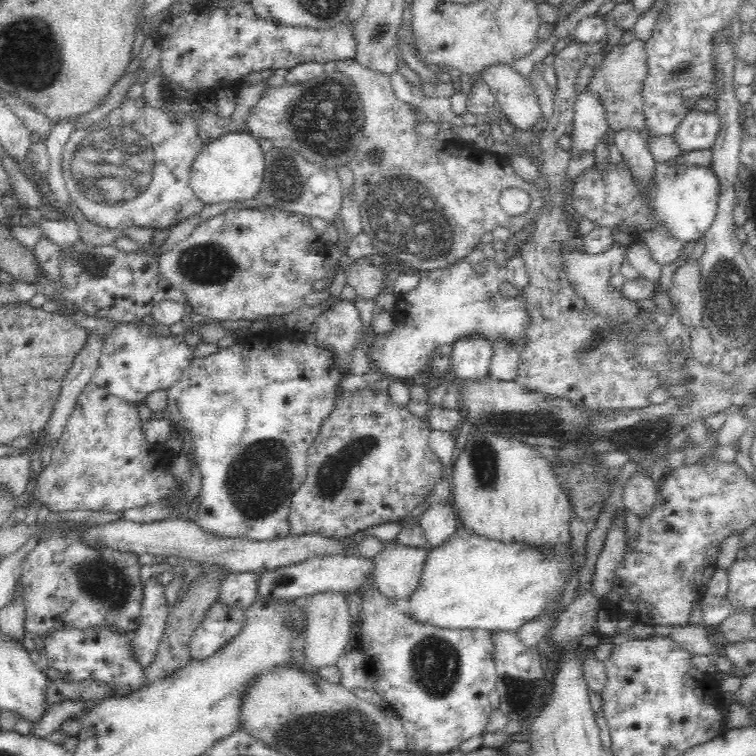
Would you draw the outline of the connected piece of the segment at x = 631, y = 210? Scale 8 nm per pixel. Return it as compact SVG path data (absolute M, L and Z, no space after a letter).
M671 160L658 162L656 164L656 188L650 192L641 190L633 181L628 172L625 162L610 164L610 171L602 174L597 173L594 167L586 169L582 175L573 180L571 206L581 217L586 217L594 222L595 226L607 226L616 228L616 226L625 226L632 232L636 225L644 225L648 229L658 230L662 225L668 227L668 234L676 240L686 243L694 242L710 228L714 222L718 210L718 200L720 200L720 179L716 171L710 164L705 165L682 165L673 164Z

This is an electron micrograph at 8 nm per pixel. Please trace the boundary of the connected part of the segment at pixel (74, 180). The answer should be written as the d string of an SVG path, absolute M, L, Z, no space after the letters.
M142 98L125 100L101 121L76 128L71 134L61 158L63 177L72 202L90 221L110 228L147 226L168 230L179 221L200 214L204 208L204 201L189 183L191 164L202 146L191 114L162 112L146 105Z

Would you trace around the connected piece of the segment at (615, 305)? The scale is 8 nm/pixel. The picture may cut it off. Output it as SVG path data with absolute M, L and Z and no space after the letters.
M615 243L610 250L602 252L602 254L588 254L583 249L576 249L576 245L572 244L570 252L564 258L564 265L567 266L566 271L569 274L569 280L575 286L574 289L600 313L606 313L608 317L612 317L614 321L620 321L622 325L626 321L631 321L639 310L638 301L628 300L624 298L620 291L616 290L610 284L610 278L619 272L620 266L625 259L626 249L622 248L619 243Z

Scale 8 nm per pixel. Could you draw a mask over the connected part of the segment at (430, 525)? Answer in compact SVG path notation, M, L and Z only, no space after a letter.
M430 502L430 506L418 517L418 526L427 538L427 548L444 544L460 527L453 502Z

